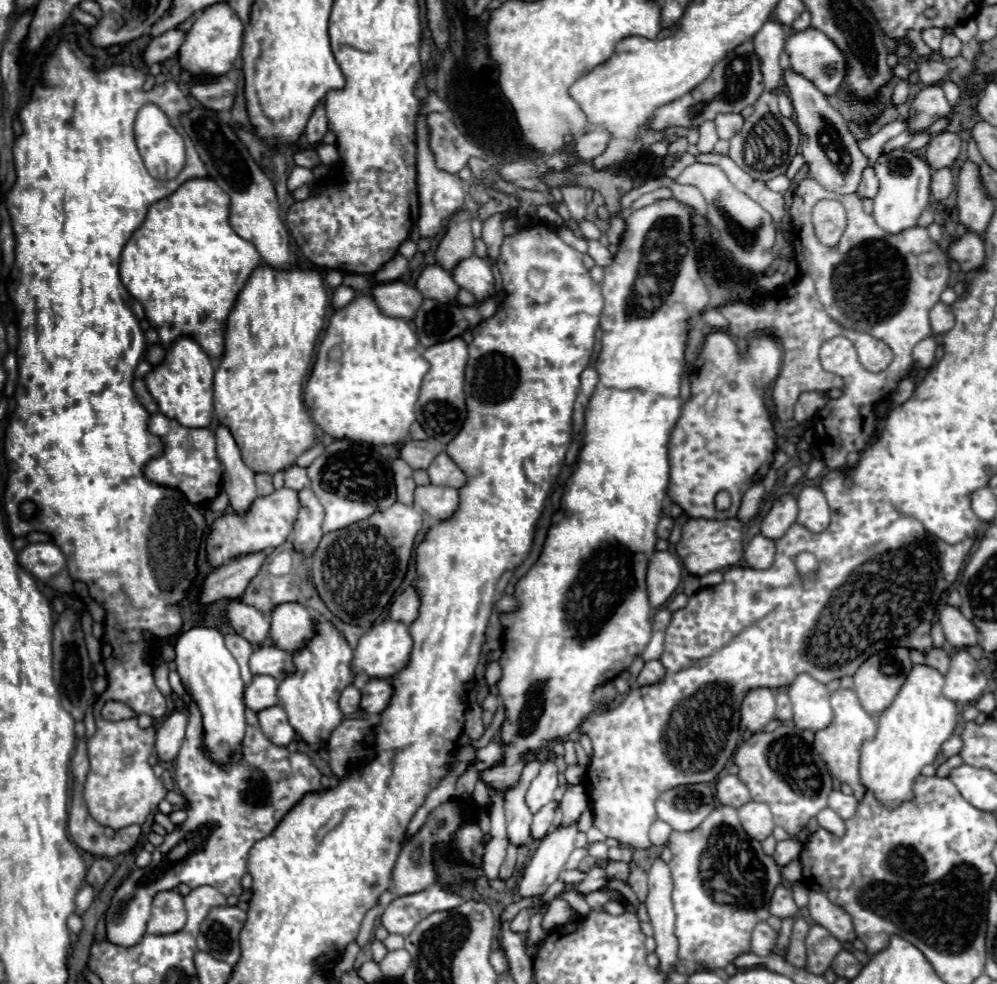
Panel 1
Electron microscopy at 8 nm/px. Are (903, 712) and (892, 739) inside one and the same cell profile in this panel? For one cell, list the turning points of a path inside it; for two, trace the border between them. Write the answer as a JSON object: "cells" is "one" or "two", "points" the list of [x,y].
{"cells":"one","points":[[903,730]]}

